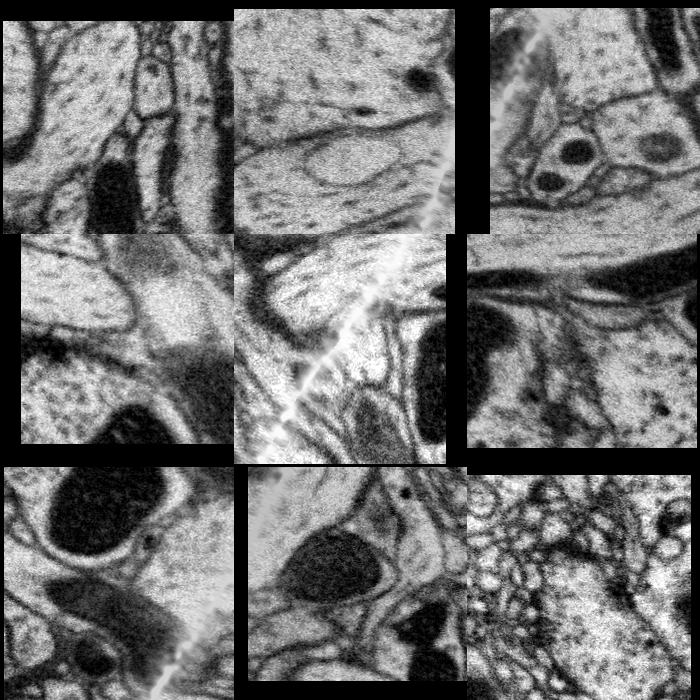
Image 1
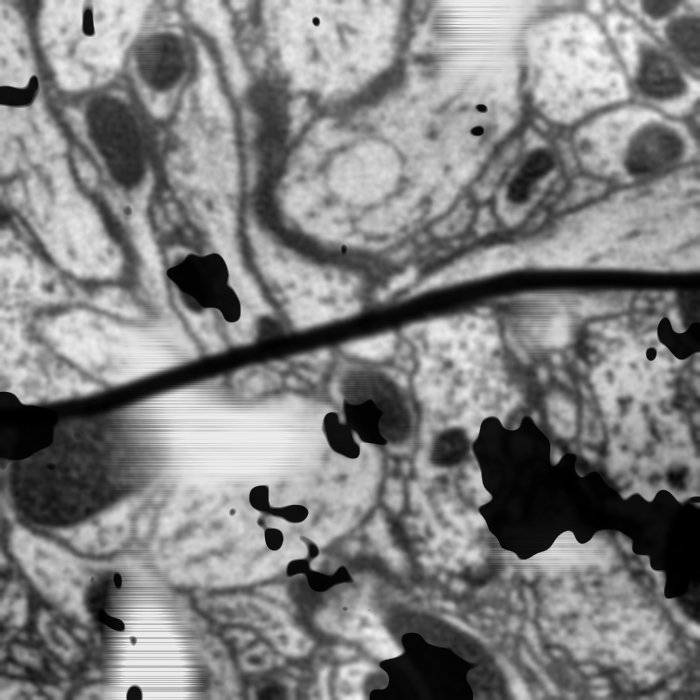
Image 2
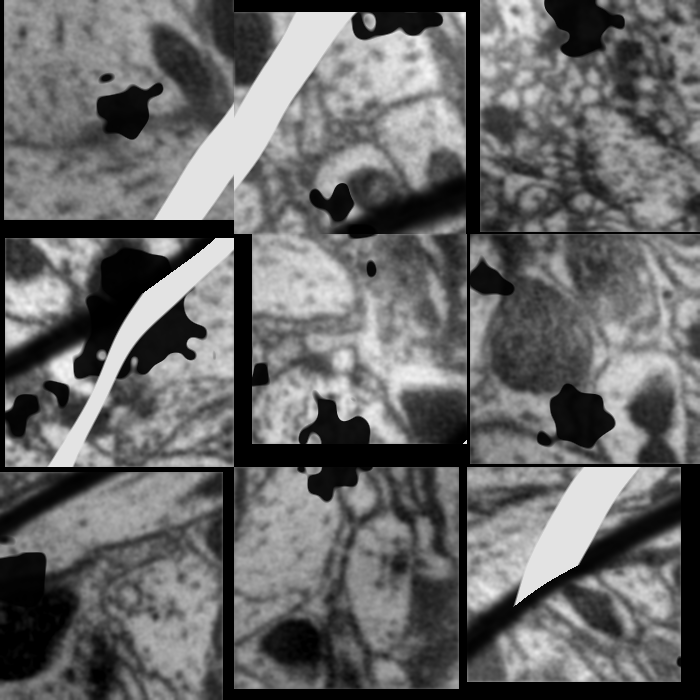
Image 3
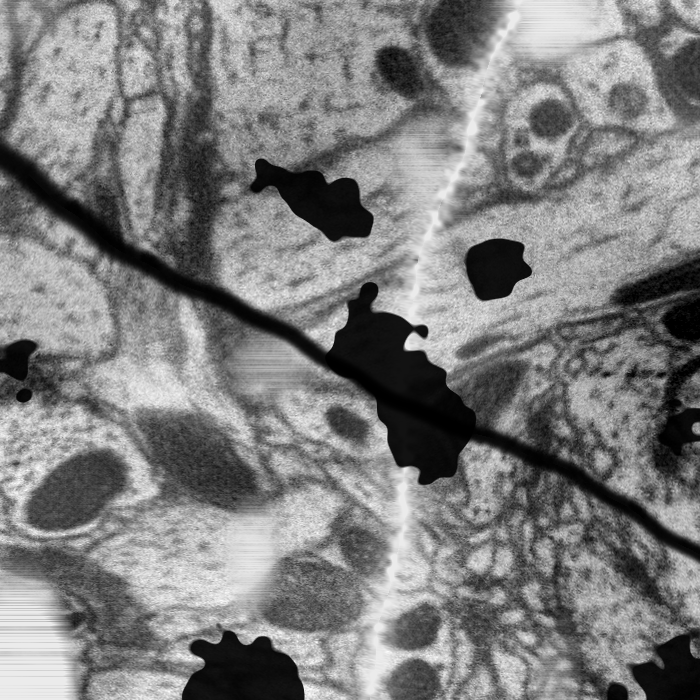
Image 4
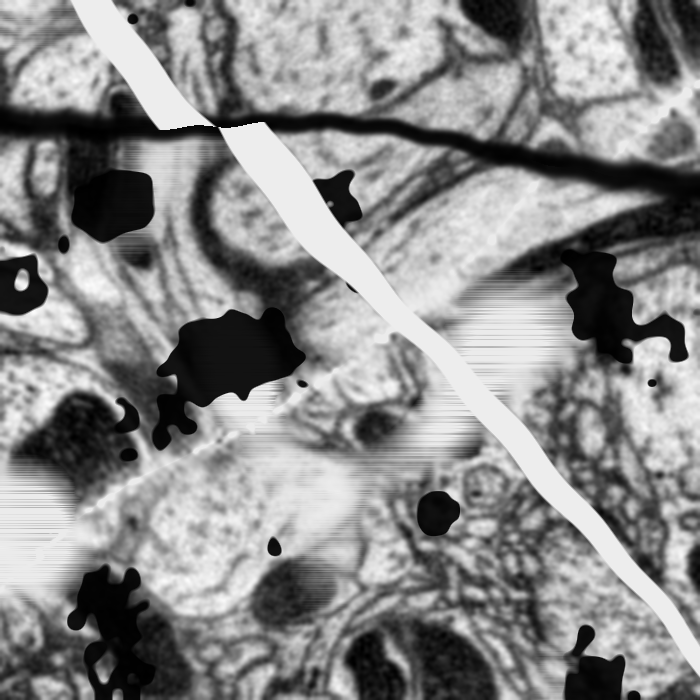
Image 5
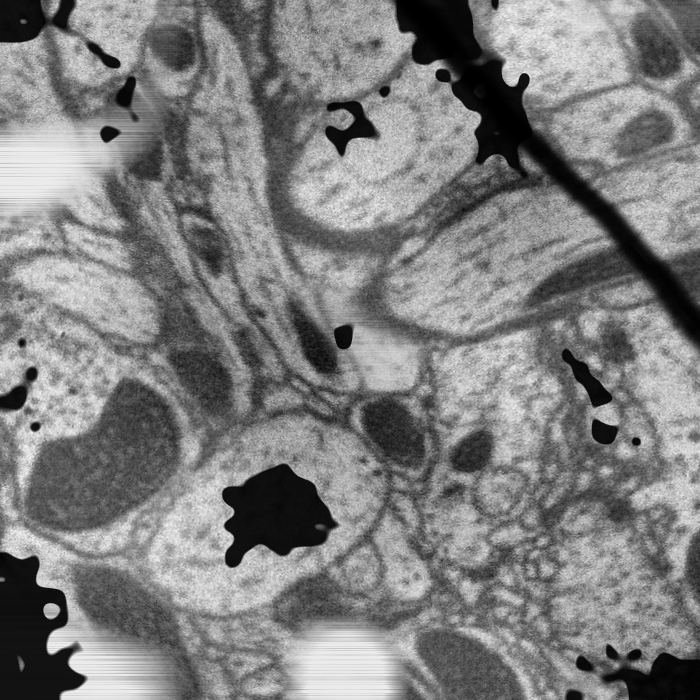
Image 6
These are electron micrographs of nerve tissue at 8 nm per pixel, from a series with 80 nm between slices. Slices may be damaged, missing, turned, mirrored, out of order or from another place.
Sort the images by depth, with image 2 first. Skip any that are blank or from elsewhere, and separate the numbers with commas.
2, 6, 5, 1, 4, 3

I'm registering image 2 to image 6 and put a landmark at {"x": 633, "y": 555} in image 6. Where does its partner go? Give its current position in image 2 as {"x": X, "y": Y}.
{"x": 616, "y": 565}

